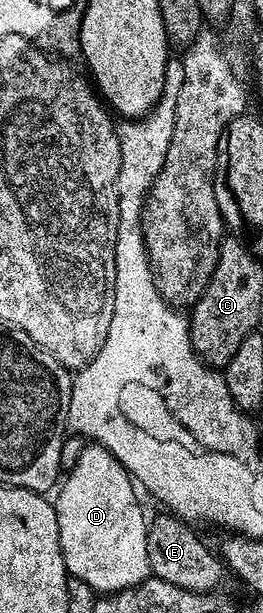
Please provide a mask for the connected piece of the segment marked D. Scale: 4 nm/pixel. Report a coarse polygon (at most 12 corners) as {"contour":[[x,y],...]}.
{"contour":[[84,444],[53,501],[68,574],[152,576],[136,482]]}

